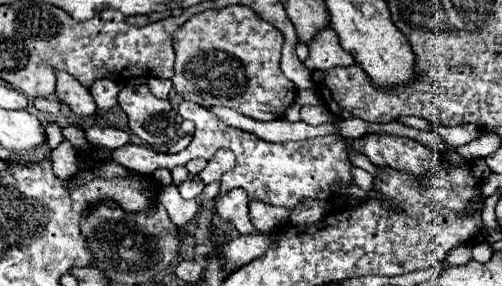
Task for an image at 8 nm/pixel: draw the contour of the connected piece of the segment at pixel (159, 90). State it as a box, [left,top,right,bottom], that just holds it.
[147,78,172,98]

